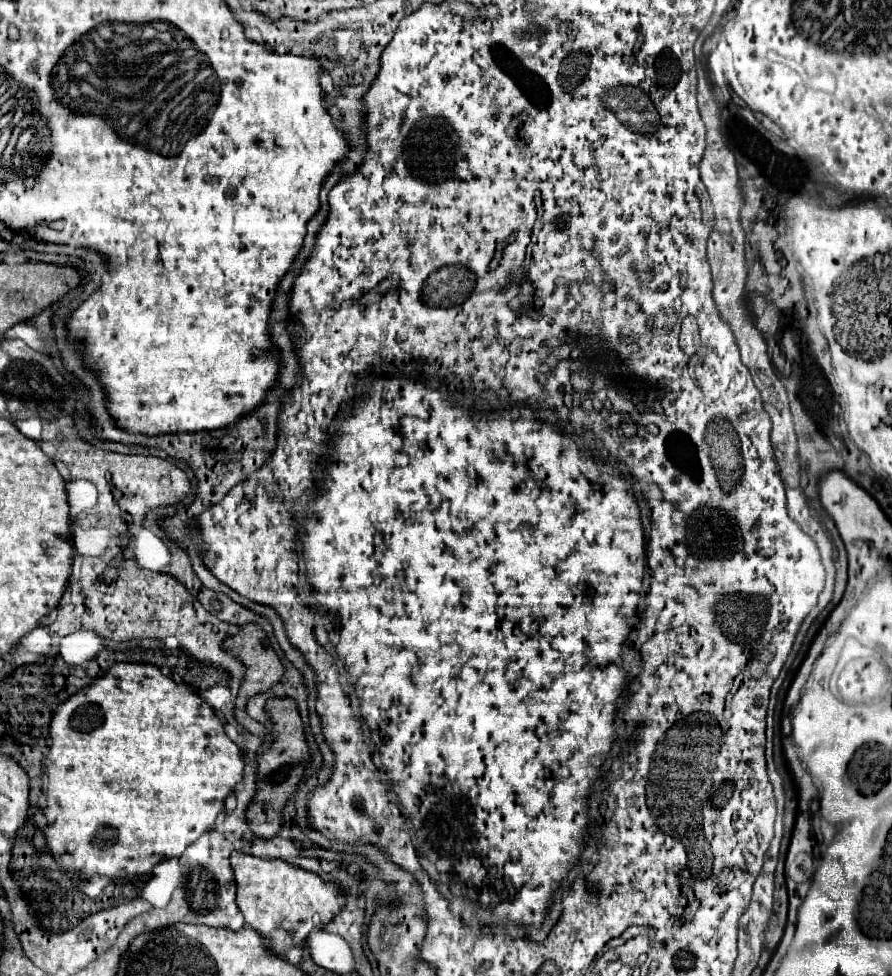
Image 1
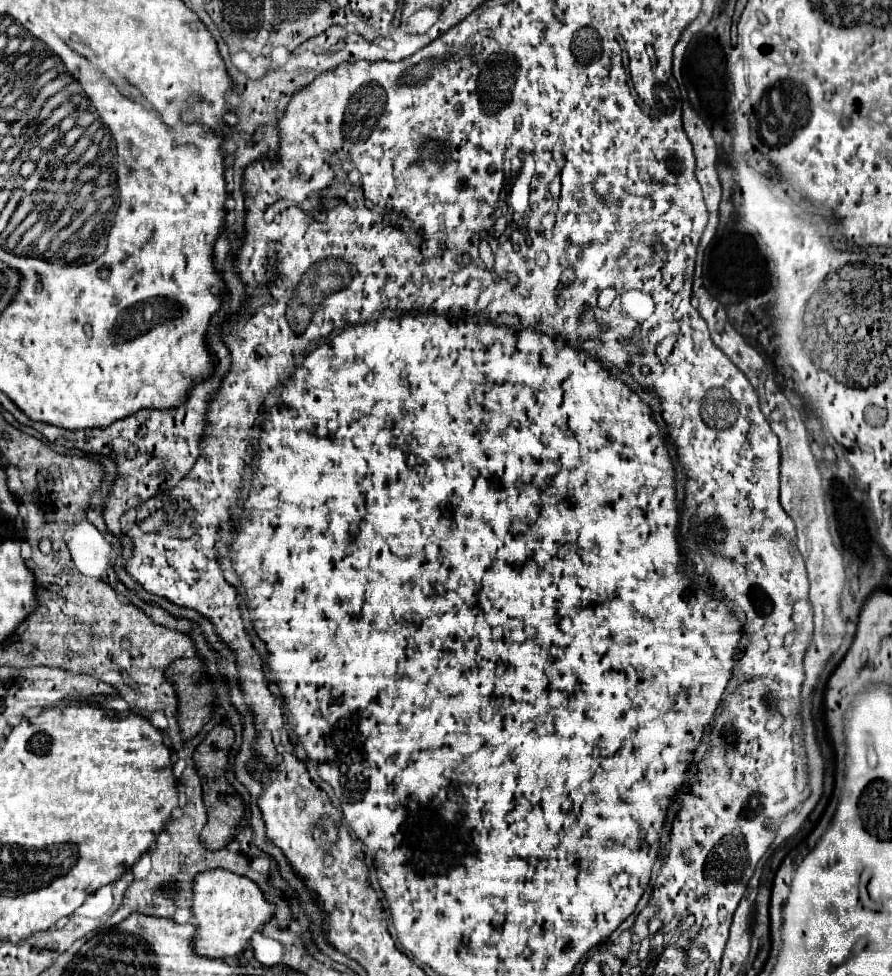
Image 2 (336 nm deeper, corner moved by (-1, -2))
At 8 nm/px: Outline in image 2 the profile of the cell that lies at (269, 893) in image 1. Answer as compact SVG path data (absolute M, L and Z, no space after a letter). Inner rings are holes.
M210 869L204 873L198 873L198 877L194 877L194 923L198 925L198 933L196 933L196 953L204 955L204 957L214 957L214 959L222 959L222 957L236 957L242 955L248 947L250 947L250 939L254 933L262 931L264 925L274 917L276 905L272 905L262 889L248 877L230 873L226 869Z

